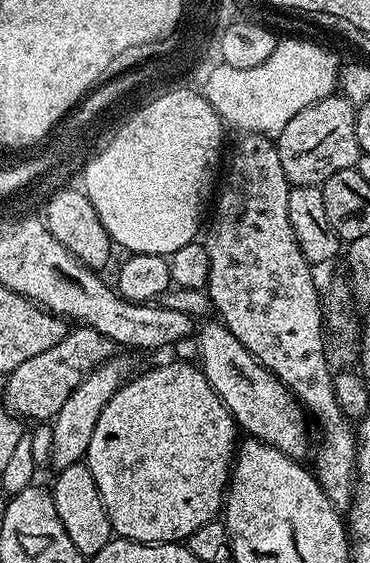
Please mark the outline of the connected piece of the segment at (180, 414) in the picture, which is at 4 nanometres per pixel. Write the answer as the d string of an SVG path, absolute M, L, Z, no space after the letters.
M164 364L129 379L106 402L106 410L102 410L98 426L94 426L86 463L94 482L98 482L98 494L102 494L117 537L137 540L139 544L184 542L198 526L221 515L238 447L238 425L203 371L192 364Z

